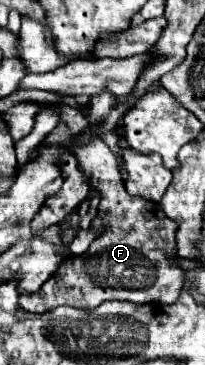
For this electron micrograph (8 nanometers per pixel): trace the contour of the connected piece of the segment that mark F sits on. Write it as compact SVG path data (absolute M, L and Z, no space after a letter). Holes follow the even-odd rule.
M52 106L52 108L54 110L62 108L62 120L60 126L54 128L50 136L46 136L40 144L60 140L61 144L70 145L78 159L80 170L90 178L90 186L102 194L98 214L104 218L106 232L102 234L102 238L90 244L88 254L84 252L82 256L66 258L66 262L62 262L62 266L58 266L58 270L44 282L42 290L34 294L20 294L20 306L26 312L42 314L62 304L74 308L96 308L104 300L128 300L134 304L176 302L180 290L184 288L184 278L182 272L172 262L172 258L176 256L174 222L170 222L166 214L162 214L160 206L156 210L144 210L144 224L138 222L138 202L146 202L146 206L156 206L156 204L126 194L124 186L120 184L117 159L101 138L94 136L88 144L78 146L76 136L86 131L86 122L78 110L68 106ZM158 230L160 230L160 248L158 248ZM142 256L150 260L156 274L142 274Z

